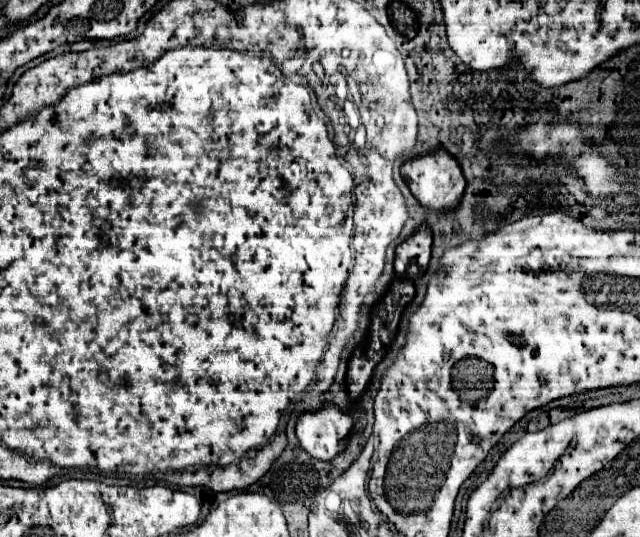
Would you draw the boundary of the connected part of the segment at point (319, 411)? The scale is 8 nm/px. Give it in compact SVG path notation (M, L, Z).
M318 406L304 412L296 424L296 436L302 448L318 460L338 456L352 430L352 416L338 406Z

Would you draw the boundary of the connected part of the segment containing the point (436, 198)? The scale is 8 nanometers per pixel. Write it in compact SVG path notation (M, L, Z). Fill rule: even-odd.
M434 150L428 154L416 156L408 162L404 162L400 172L402 172L402 178L406 180L406 184L410 186L412 194L418 198L418 202L424 208L432 208L432 210L456 208L456 204L460 202L464 188L466 188L466 180L464 180L464 174L462 174L458 160L446 150Z

